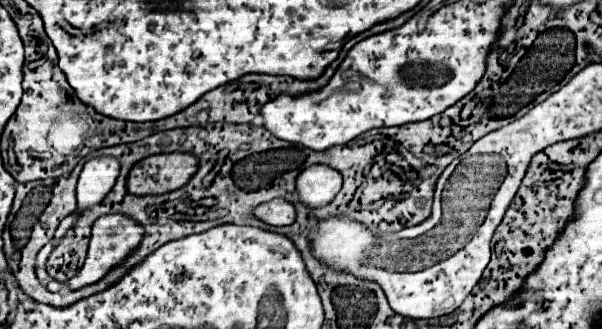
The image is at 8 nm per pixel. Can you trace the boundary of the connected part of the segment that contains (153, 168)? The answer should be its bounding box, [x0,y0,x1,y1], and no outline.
[127,152,199,196]

